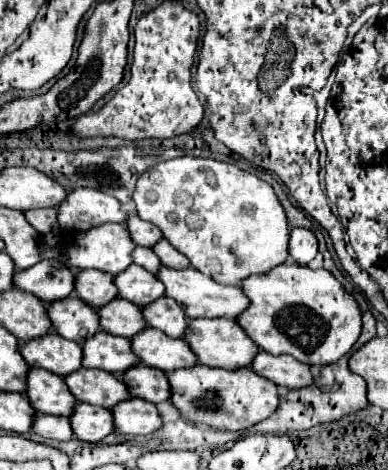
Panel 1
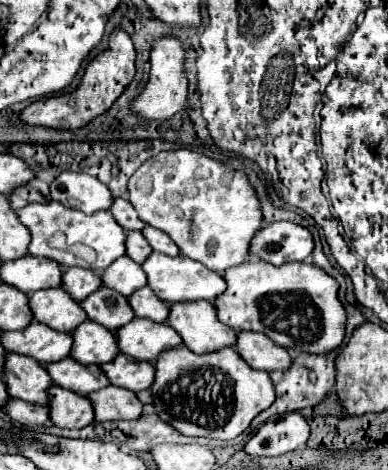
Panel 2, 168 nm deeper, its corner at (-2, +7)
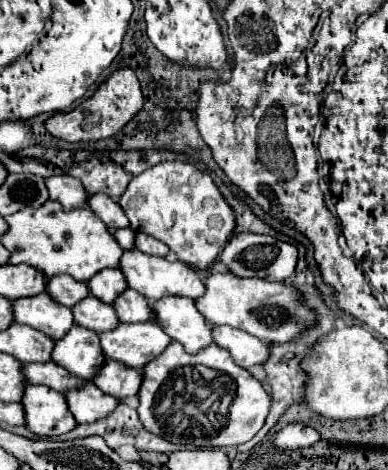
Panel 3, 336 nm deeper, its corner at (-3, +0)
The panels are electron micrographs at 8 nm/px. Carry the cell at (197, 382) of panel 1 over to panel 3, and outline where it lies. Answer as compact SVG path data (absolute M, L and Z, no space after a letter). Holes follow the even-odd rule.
M176 341L142 367L138 399L138 417L146 431L192 449L230 447L250 441L262 429L272 403L262 383L232 363L222 347L208 345L190 355Z

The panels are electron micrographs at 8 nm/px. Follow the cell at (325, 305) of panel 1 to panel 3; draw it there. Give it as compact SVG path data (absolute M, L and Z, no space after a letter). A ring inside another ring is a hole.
M212 273L204 285L206 291L196 299L196 309L210 325L230 325L268 343L286 343L316 325L316 313L298 301L298 291L288 283L236 279L228 273Z

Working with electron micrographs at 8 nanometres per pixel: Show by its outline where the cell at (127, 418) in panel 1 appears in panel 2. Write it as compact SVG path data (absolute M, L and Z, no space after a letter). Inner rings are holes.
M101 388L95 396L91 396L91 400L95 404L95 422L137 420L143 416L143 402L127 388Z

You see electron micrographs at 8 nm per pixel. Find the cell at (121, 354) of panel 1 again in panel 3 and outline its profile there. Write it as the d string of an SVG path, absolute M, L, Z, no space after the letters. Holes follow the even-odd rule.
M74 325L60 341L54 343L52 361L64 367L70 375L92 379L104 363L98 335L94 331Z

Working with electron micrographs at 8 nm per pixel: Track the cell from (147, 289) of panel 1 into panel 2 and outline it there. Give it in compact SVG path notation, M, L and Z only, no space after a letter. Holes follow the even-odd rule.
M121 256L107 268L101 276L103 286L117 290L123 296L131 296L135 290L143 288L147 284L147 276L139 264L135 264L129 256Z

